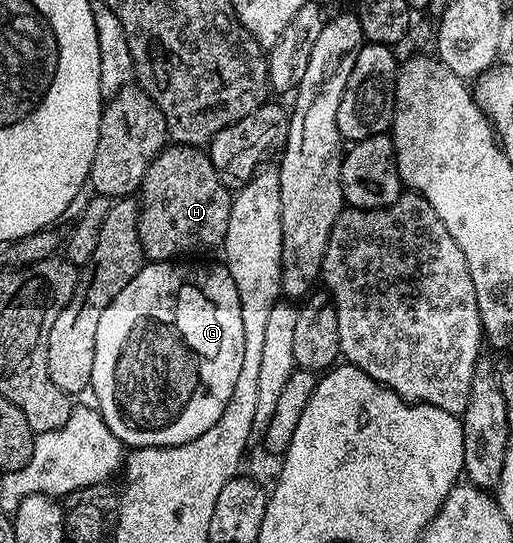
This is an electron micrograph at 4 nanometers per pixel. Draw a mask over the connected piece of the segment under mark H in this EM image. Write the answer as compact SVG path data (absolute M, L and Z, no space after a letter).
M168 145L159 152L159 156L149 165L149 169L143 178L143 185L137 195L139 204L139 236L141 237L141 245L143 246L143 254L151 261L171 261L176 257L183 257L186 251L195 251L198 247L215 247L218 248L223 242L227 226L229 225L229 213L231 212L231 201L233 195L228 191L225 185L221 185L221 177L217 177L217 173L211 164L211 156L206 150L199 147L188 147L186 145Z

